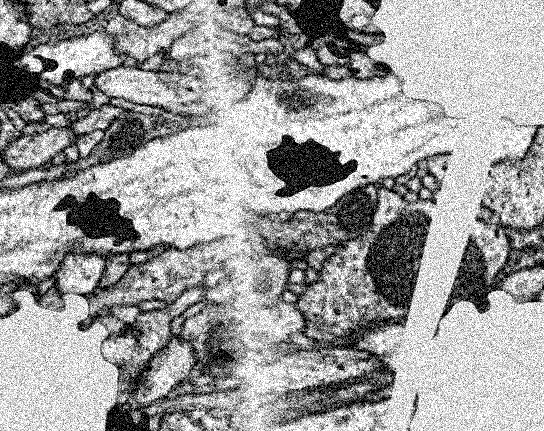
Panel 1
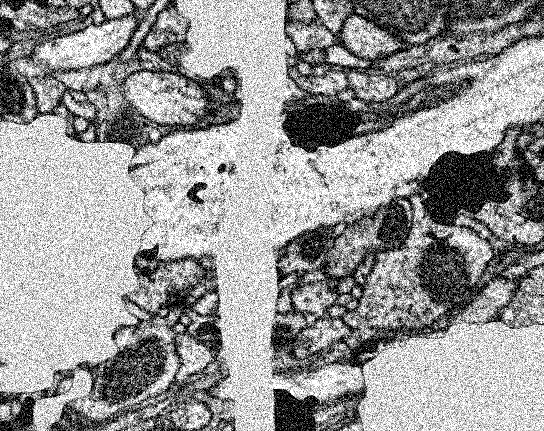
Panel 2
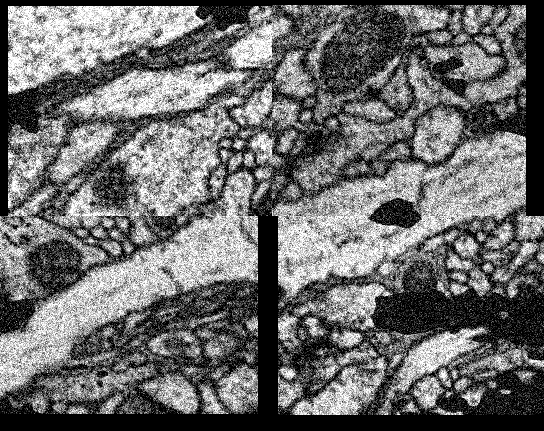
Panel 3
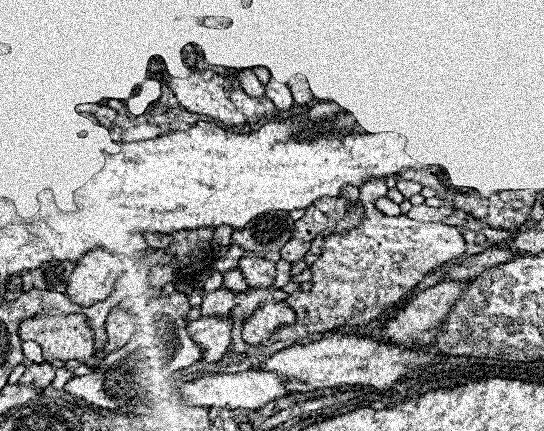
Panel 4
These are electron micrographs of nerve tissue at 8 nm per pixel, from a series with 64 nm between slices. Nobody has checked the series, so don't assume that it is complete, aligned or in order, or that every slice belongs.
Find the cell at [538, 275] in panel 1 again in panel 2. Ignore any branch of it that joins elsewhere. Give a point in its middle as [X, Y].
[478, 318]

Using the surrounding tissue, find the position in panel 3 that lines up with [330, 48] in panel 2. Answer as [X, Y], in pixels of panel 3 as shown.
[214, 379]

